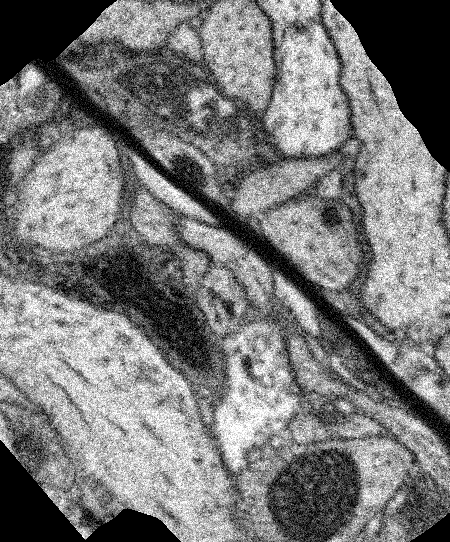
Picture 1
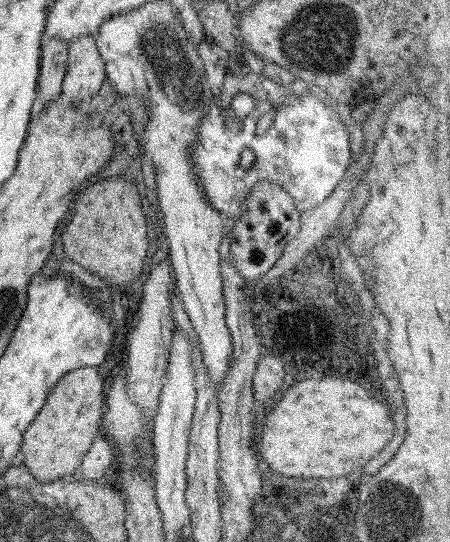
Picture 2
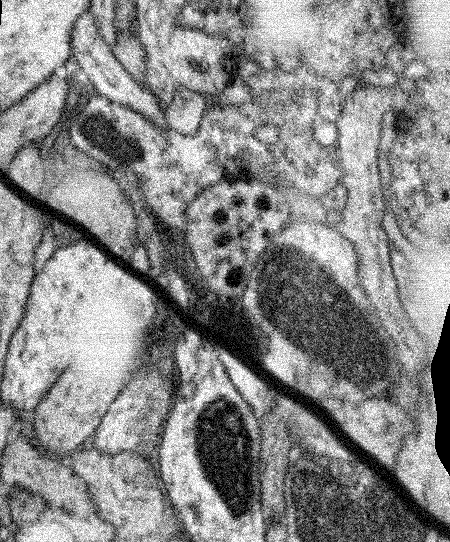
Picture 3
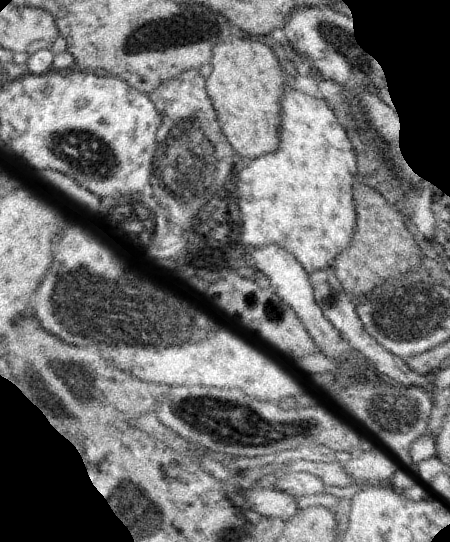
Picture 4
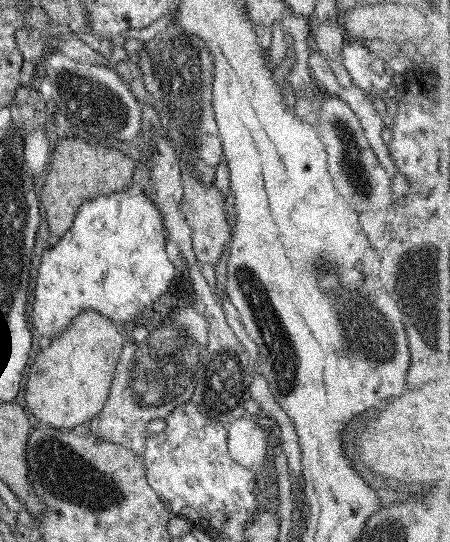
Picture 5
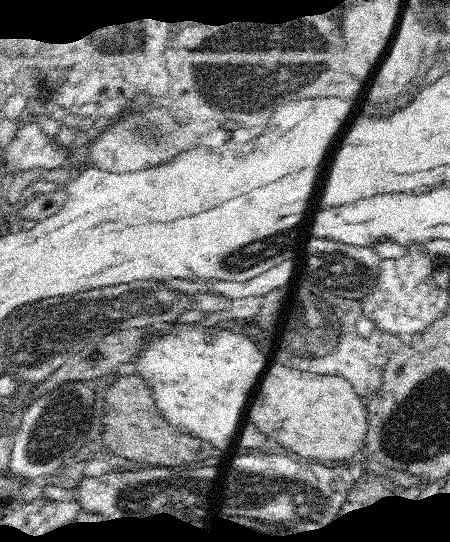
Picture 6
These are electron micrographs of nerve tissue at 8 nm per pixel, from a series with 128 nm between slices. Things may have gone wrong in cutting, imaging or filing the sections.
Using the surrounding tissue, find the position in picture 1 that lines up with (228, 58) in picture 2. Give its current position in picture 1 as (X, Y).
(374, 420)

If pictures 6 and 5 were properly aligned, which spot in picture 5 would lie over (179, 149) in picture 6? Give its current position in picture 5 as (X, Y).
(352, 221)

